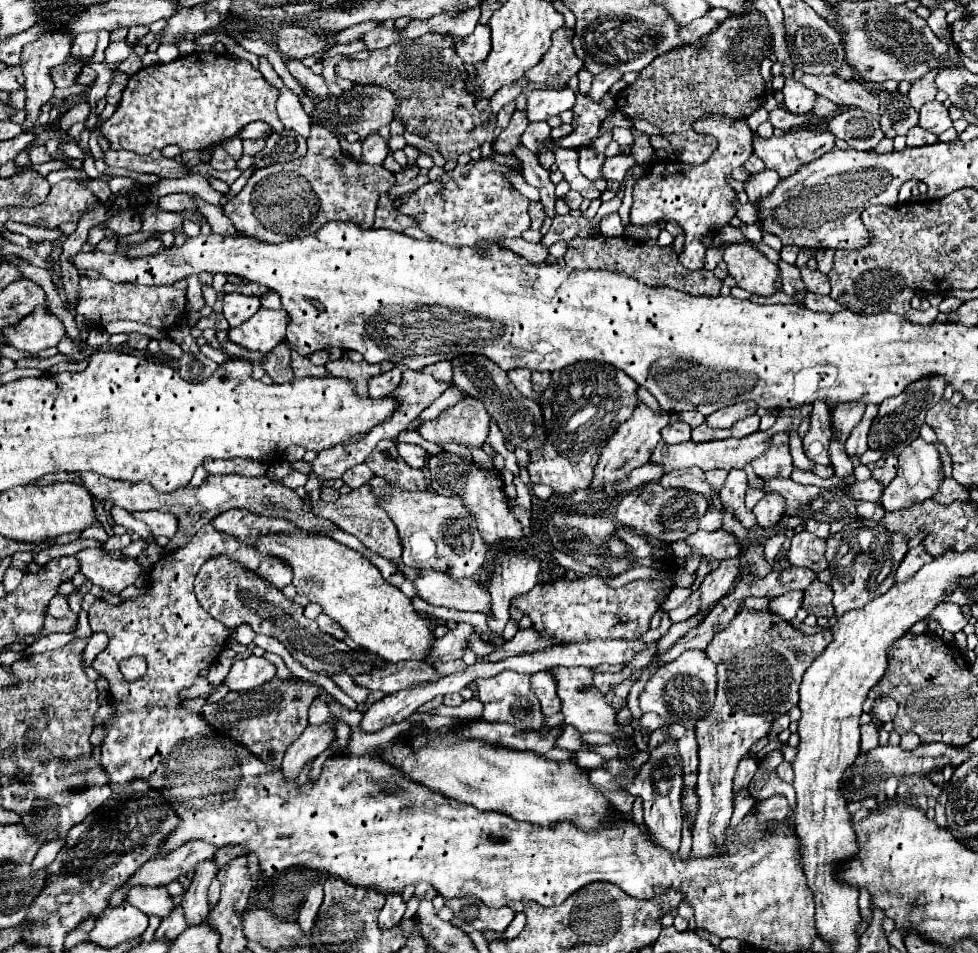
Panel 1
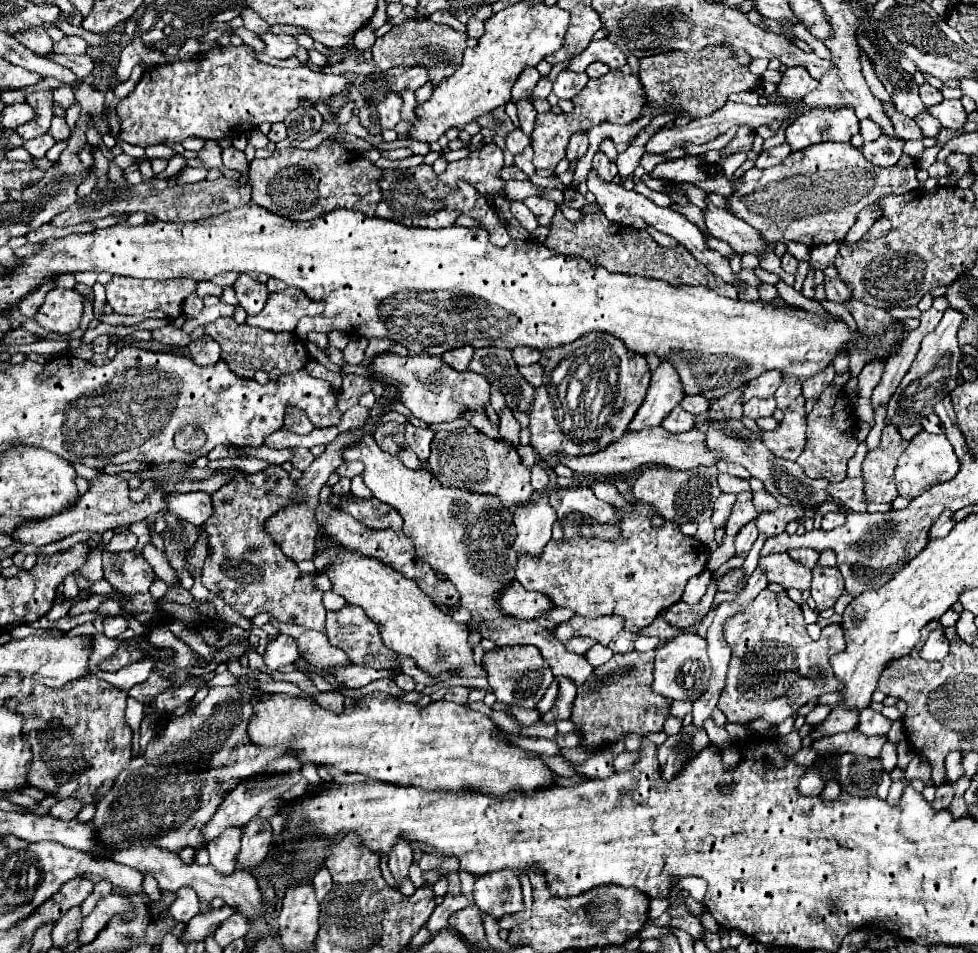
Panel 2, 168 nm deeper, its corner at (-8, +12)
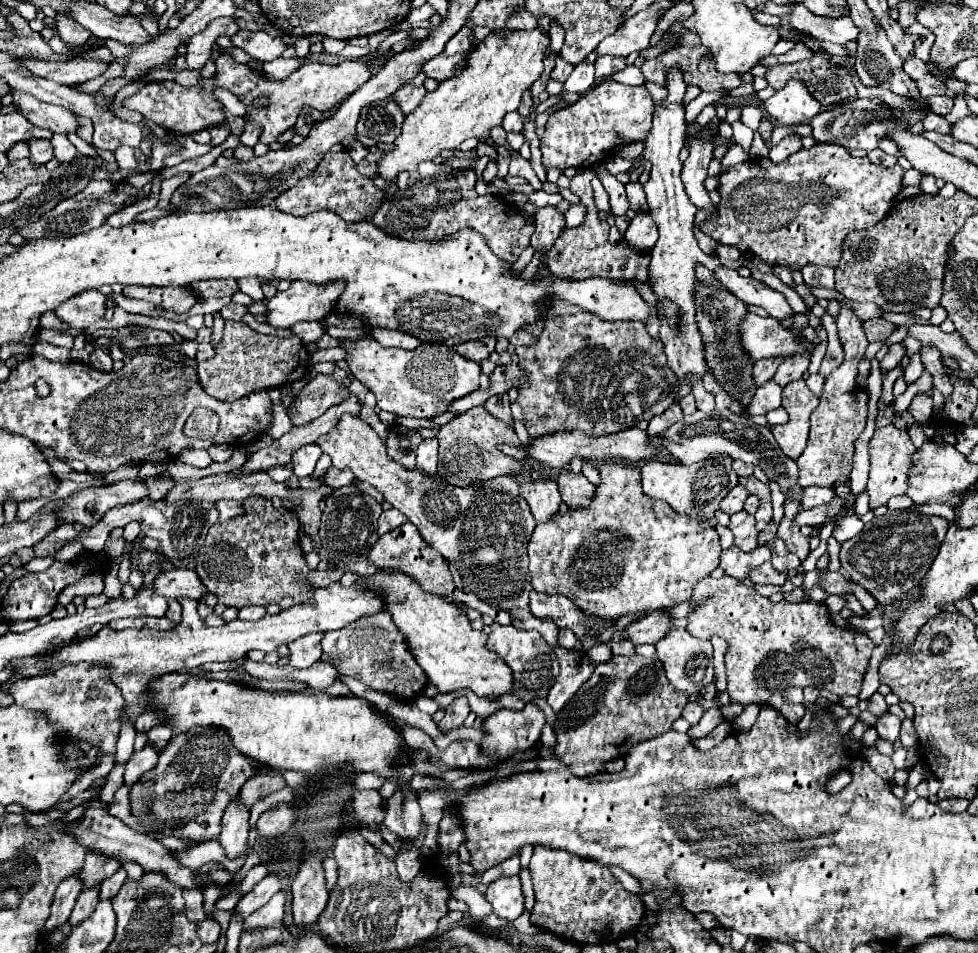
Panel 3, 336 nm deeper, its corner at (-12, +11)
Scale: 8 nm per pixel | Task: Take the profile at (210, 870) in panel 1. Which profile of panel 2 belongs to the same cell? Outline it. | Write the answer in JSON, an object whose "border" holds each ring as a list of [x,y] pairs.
{"border":[[[227,827],[223,835],[209,841],[207,851],[211,855],[211,865],[223,875],[231,875],[237,869],[237,855],[241,849],[241,827]]]}

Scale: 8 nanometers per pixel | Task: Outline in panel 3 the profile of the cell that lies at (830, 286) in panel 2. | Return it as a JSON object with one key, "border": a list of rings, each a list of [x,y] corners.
{"border":[[[843,304],[837,316],[839,340],[843,344],[843,364],[825,378],[825,388],[819,398],[819,406],[811,414],[811,432],[805,452],[797,458],[799,466],[799,484],[807,486],[833,486],[839,476],[849,476],[853,468],[853,442],[863,432],[867,422],[867,392],[863,392],[857,382],[857,366],[869,346],[861,320],[855,316],[849,304]]]}

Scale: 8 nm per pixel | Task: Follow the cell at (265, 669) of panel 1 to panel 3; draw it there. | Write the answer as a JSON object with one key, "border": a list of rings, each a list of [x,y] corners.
{"border":[[[307,634],[301,636],[299,640],[293,640],[289,644],[289,666],[293,668],[307,668],[313,662],[317,662],[321,658],[321,642],[323,634]]]}

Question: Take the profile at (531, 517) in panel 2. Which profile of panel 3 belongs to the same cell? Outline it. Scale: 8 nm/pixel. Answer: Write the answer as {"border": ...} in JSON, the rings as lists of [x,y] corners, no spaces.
{"border":[[[533,480],[521,484],[521,496],[527,500],[531,514],[537,522],[551,520],[555,512],[559,512],[561,496],[557,492],[557,482],[553,480]]]}

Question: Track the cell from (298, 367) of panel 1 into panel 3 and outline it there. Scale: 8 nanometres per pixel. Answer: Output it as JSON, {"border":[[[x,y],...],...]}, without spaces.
{"border":[[[317,374],[297,394],[295,406],[293,410],[289,410],[289,418],[293,426],[307,424],[319,418],[329,406],[339,404],[347,396],[349,396],[349,390],[345,388],[343,382],[333,380],[331,374]]]}

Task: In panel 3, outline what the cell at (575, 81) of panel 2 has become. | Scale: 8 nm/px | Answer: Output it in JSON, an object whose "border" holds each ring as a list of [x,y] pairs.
{"border":[[[579,62],[575,66],[575,70],[571,72],[571,76],[563,82],[563,92],[573,98],[573,96],[579,96],[579,94],[585,94],[595,82],[595,68],[593,64],[587,64],[587,62]]]}

